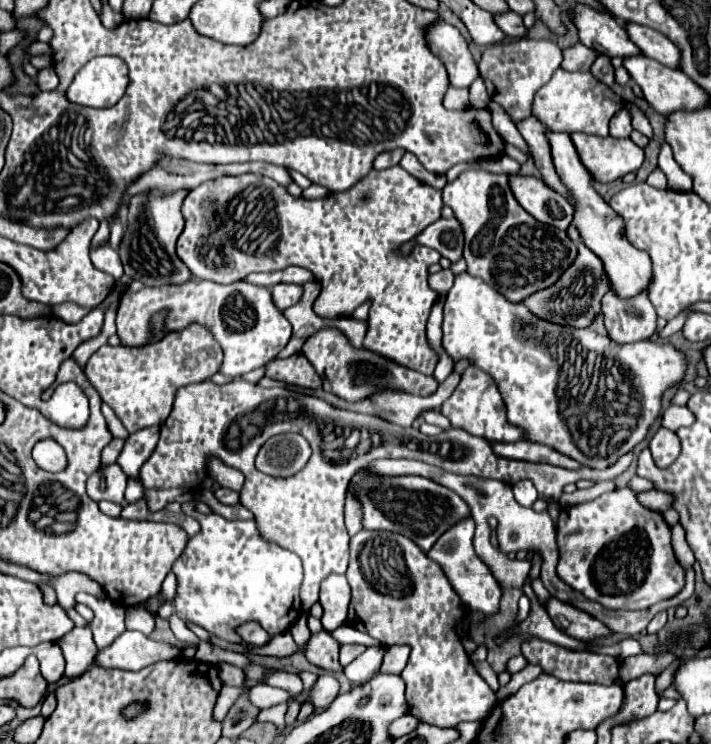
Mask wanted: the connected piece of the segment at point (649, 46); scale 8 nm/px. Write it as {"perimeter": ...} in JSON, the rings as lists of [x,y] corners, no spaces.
{"perimeter":[[[629,23],[627,33],[629,33],[631,41],[643,51],[645,57],[651,57],[671,69],[679,69],[681,51],[665,35],[661,35],[659,31],[651,29],[651,27],[643,27],[637,23]]]}

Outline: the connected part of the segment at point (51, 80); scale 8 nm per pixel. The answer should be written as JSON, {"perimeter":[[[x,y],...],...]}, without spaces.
{"perimeter":[[[49,66],[47,69],[41,69],[37,75],[37,83],[39,83],[41,91],[53,91],[59,84],[59,78],[54,68]]]}

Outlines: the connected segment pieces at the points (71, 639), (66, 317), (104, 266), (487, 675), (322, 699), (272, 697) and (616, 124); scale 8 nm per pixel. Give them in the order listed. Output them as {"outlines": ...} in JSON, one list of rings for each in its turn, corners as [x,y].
{"outlines":[[[[75,627],[73,631],[69,631],[69,635],[59,639],[59,647],[63,649],[67,661],[67,677],[81,675],[93,663],[93,655],[97,653],[97,645],[93,643],[91,631],[87,627]]],[[[65,303],[63,307],[53,307],[53,313],[55,313],[57,317],[61,317],[63,321],[67,321],[67,323],[77,323],[77,321],[81,321],[81,319],[87,315],[87,311],[89,311],[89,309],[79,309],[79,307],[73,305],[73,303]]],[[[105,243],[103,247],[99,249],[93,249],[91,251],[91,261],[97,269],[109,273],[115,281],[119,281],[123,277],[123,265],[121,265],[121,259],[117,255],[117,251],[113,251],[109,247],[109,243]]],[[[473,661],[477,673],[489,683],[489,687],[493,687],[493,691],[499,689],[499,683],[497,683],[497,673],[491,669],[491,665],[487,661]]],[[[321,673],[319,679],[315,681],[313,689],[311,691],[303,689],[295,697],[295,701],[299,705],[303,705],[303,703],[309,701],[315,709],[325,709],[327,705],[331,705],[331,701],[337,697],[337,693],[339,693],[339,681],[333,675],[329,675],[329,673]]],[[[255,685],[255,687],[249,691],[249,699],[251,699],[251,703],[257,705],[259,709],[267,709],[267,707],[271,707],[271,705],[289,701],[289,693],[287,693],[285,689],[279,689],[279,687]]],[[[621,109],[617,115],[613,115],[613,119],[609,123],[609,135],[611,137],[629,137],[631,131],[633,131],[633,127],[631,127],[629,111]]]]}

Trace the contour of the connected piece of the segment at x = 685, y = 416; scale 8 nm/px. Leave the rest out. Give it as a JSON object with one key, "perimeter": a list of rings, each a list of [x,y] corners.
{"perimeter":[[[671,405],[663,417],[661,417],[661,423],[665,429],[669,431],[677,431],[681,427],[687,427],[693,423],[693,413],[687,409],[687,407],[679,407],[679,405]]]}

